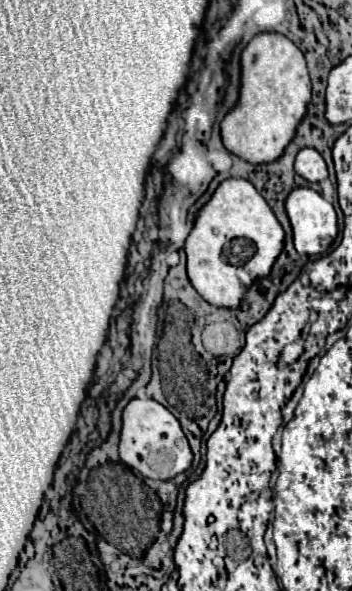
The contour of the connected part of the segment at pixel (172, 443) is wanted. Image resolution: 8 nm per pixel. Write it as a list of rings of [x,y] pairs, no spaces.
[[[131,398],[121,414],[121,440],[119,458],[133,470],[147,478],[169,480],[175,474],[185,472],[191,466],[193,454],[177,418],[153,398]]]

